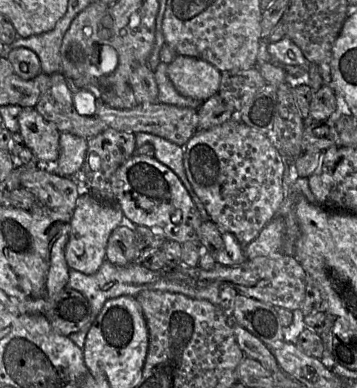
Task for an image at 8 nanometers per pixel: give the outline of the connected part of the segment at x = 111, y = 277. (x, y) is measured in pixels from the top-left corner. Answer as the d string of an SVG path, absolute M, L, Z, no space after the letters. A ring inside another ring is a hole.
M105 260L100 269L93 275L86 275L77 270L69 270L68 288L82 293L88 300L91 307L91 321L80 331L71 334L70 339L83 350L86 335L102 310L105 302L120 296L136 297L141 291L155 290L161 292L181 293L194 299L203 299L214 305L220 305L219 292L220 288L216 285L195 285L186 281L172 281L165 271L152 271L141 264L129 264L127 266L118 266Z

